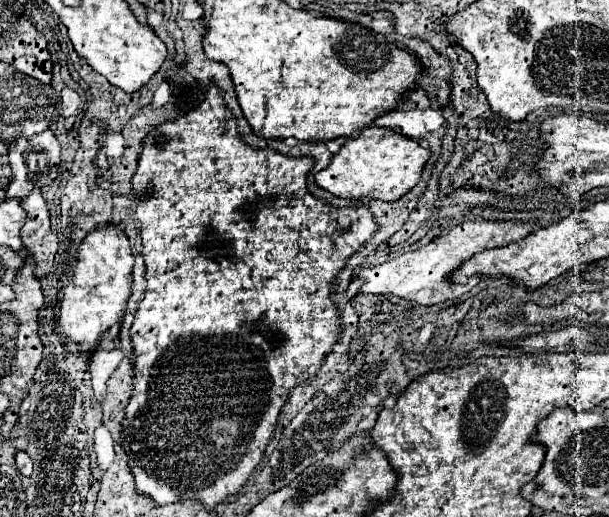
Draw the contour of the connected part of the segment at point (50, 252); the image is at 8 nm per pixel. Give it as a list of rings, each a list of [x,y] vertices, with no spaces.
[[[34,187],[32,193],[20,201],[20,205],[28,215],[22,227],[22,243],[36,261],[36,275],[42,277],[54,263],[54,255],[58,251],[58,237],[50,229],[48,207],[38,187]]]

